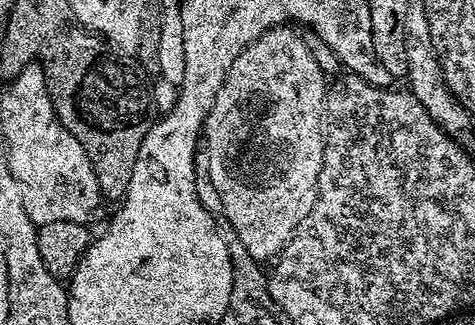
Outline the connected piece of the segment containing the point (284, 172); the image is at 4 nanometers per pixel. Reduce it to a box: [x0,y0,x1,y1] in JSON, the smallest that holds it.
[203,25,327,261]

